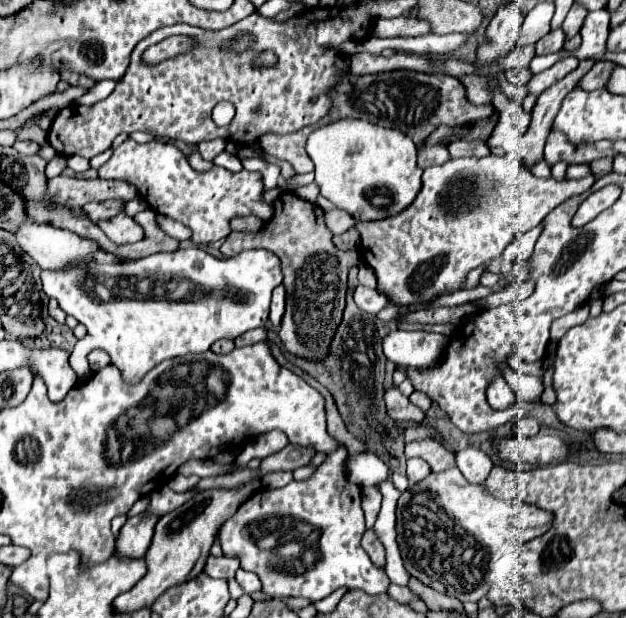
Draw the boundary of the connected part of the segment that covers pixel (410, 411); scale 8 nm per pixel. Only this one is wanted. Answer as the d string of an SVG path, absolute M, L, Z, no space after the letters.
M398 388L386 390L384 400L386 400L386 406L388 406L388 414L392 414L392 418L396 418L396 420L422 422L424 416L426 416L426 414L424 414L418 406L414 406L404 394L400 394Z

